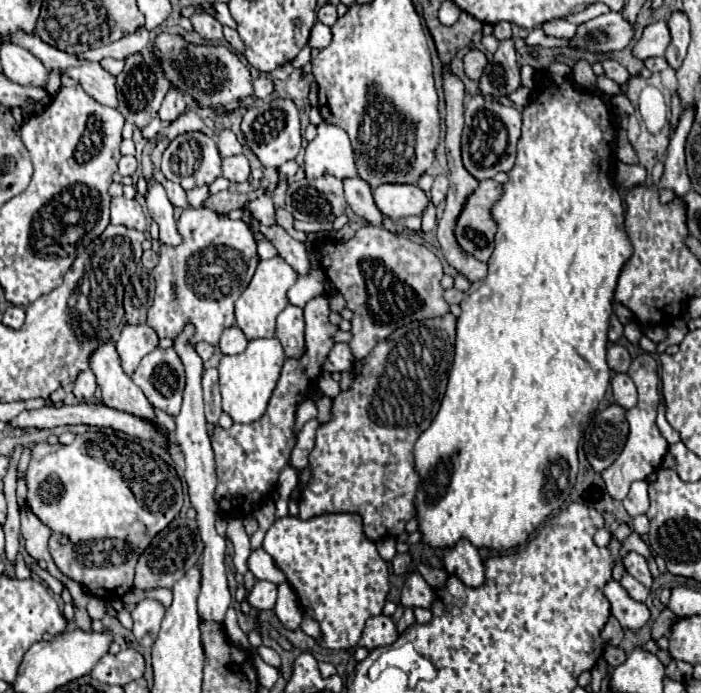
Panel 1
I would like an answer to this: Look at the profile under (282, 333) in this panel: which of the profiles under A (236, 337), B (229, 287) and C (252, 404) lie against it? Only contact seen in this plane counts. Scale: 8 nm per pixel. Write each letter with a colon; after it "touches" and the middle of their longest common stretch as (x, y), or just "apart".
A: apart
B: apart
C: touches (281, 345)

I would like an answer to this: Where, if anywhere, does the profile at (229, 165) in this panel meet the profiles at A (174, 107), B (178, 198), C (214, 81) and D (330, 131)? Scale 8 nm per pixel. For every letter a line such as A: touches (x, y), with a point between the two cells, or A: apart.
A: apart
B: apart
C: apart
D: apart

